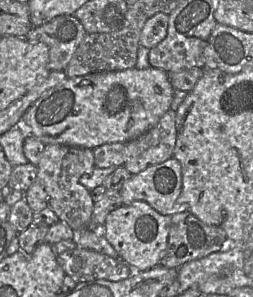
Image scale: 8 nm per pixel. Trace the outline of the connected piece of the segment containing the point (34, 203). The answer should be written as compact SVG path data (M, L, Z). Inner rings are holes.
M47 144L37 164L34 183L24 193L24 200L34 212L52 210L59 221L67 224L74 232L87 229L93 218L94 201L91 192L80 184L82 175L95 168L93 149L61 144Z

